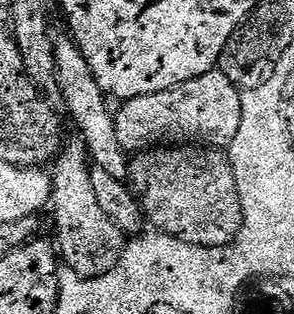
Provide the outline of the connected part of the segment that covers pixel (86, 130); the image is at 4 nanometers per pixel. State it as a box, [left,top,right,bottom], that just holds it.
[54,36,130,181]

